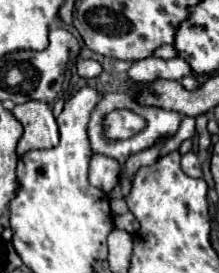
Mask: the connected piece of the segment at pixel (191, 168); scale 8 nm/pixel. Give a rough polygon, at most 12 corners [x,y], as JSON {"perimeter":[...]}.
{"perimeter":[[190,151],[182,155],[182,171],[202,177],[198,157]]}

